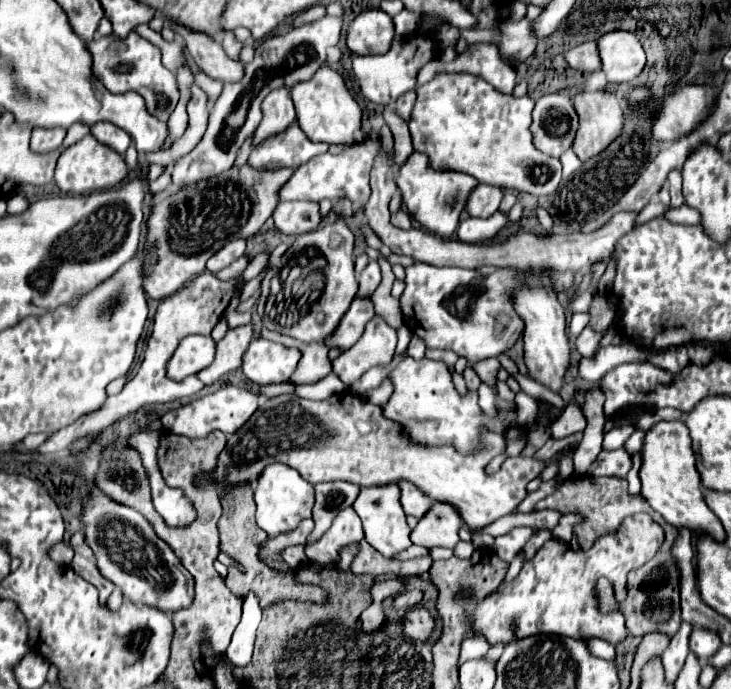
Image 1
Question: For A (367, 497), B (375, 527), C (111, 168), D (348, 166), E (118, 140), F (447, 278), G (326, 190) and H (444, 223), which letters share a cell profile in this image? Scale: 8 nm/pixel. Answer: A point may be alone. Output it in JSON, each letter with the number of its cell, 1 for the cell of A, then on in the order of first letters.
{"A":1,"B":1,"C":2,"D":3,"E":4,"F":5,"G":3,"H":6}

